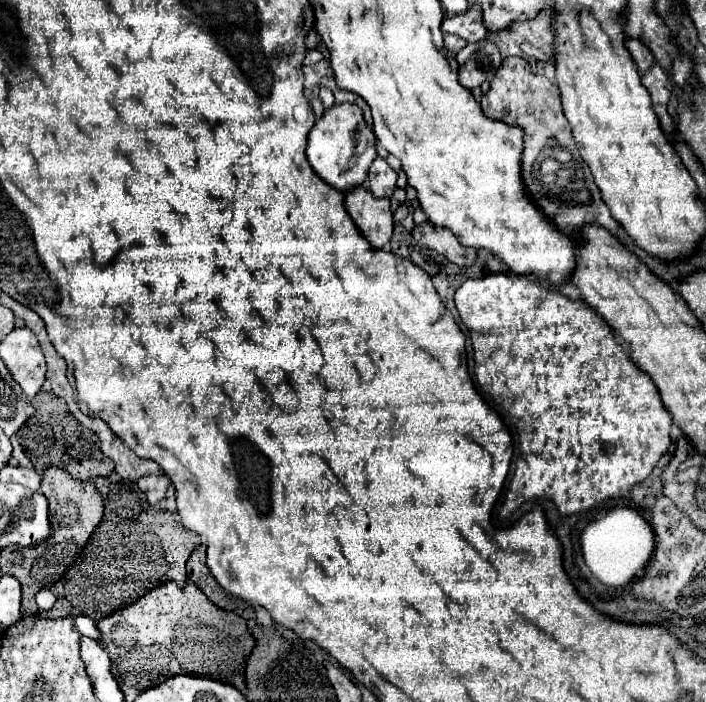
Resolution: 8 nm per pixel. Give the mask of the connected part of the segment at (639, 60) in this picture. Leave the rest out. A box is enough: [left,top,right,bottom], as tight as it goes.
[626,38,654,74]

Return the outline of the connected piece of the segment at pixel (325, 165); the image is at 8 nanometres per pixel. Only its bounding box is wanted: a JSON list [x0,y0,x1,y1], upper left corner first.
[306,104,376,192]

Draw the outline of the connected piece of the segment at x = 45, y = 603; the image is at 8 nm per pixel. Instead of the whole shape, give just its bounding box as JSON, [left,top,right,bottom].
[36,590,56,610]

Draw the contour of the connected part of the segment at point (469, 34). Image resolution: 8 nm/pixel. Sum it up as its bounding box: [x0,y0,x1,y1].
[442,6,488,42]

